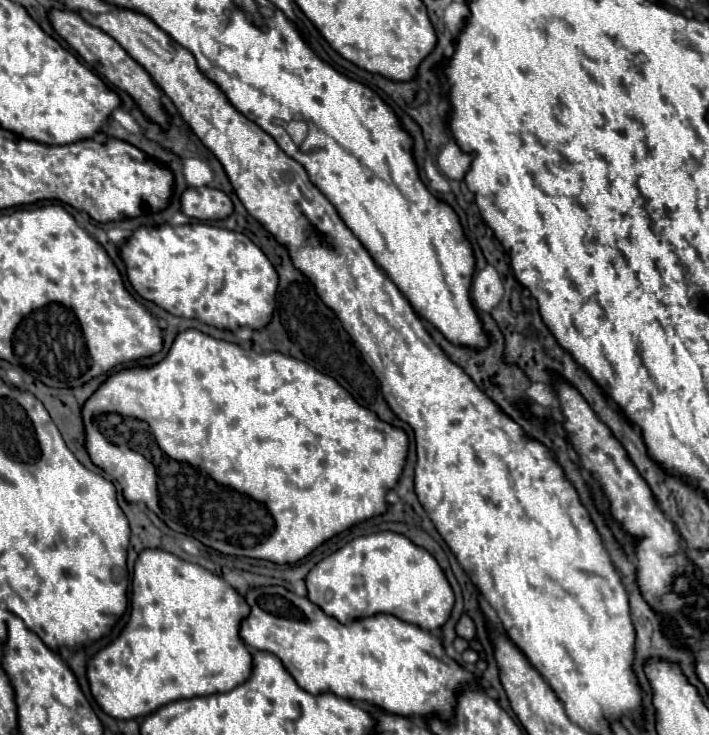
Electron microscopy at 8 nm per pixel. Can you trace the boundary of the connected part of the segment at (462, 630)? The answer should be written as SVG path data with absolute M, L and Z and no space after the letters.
M463 614L456 625L456 634L467 641L471 641L476 635L476 627L471 618Z

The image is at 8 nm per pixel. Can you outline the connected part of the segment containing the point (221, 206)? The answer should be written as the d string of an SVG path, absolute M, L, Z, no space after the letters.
M187 188L181 194L181 212L197 220L219 220L233 212L229 196L215 188Z

